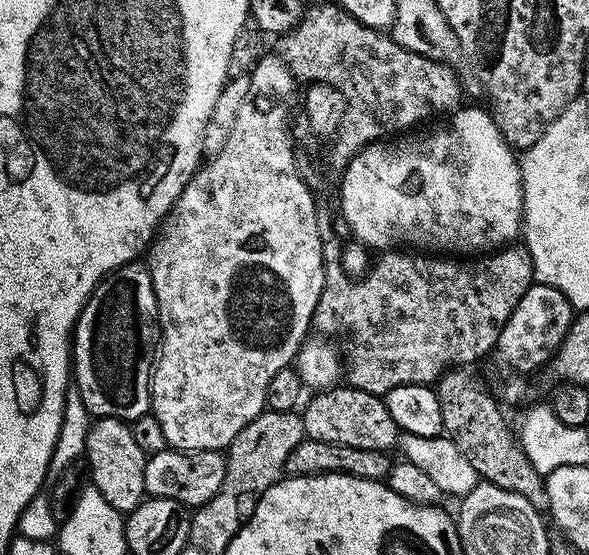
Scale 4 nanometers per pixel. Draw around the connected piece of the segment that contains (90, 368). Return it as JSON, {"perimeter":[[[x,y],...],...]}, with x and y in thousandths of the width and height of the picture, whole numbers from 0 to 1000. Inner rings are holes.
{"perimeter":[[[224,472],[211,476],[204,483],[195,483],[185,495],[177,497],[168,517],[154,524],[154,533],[148,539],[148,553],[138,559],[134,578],[127,582],[127,596],[124,600],[124,699],[134,715],[134,723],[143,728],[156,751],[183,750],[200,757],[214,753],[217,759],[226,759],[256,742],[256,672],[270,616],[268,544],[261,530],[251,481],[239,472]]]}

